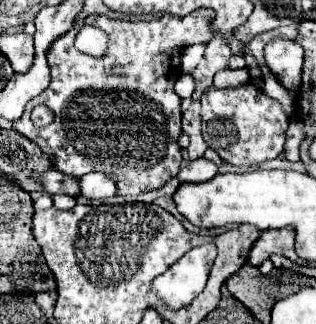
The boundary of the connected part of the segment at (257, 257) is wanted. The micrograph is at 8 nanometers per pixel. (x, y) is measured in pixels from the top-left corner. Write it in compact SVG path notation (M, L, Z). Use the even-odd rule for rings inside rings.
M283 227L283 229L267 229L261 231L261 237L257 239L257 243L253 243L253 249L249 253L249 263L259 267L265 259L269 259L273 253L283 255L295 263L299 263L299 257L295 253L293 247L293 237L291 237L291 229Z

